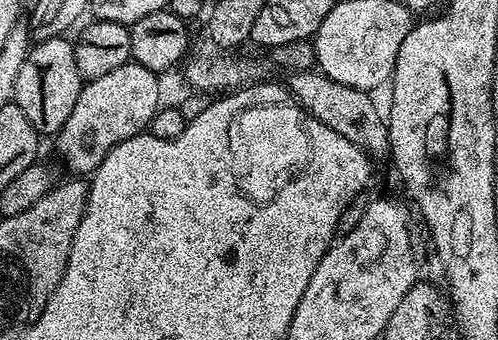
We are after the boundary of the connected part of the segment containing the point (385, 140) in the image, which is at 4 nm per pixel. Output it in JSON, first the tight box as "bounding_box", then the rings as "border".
{"bounding_box":[289,70,390,158],"border":[[[310,70],[293,73],[289,76],[290,89],[296,95],[295,100],[314,118],[330,127],[332,131],[344,136],[349,142],[356,143],[367,156],[387,158],[390,151],[389,124],[374,103],[369,92],[335,82],[323,72]]]}

